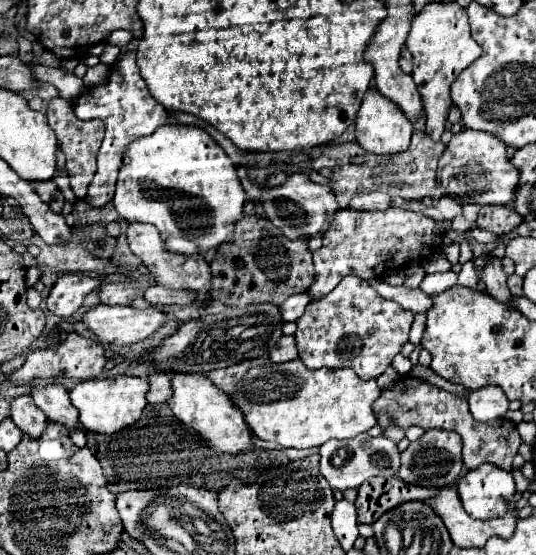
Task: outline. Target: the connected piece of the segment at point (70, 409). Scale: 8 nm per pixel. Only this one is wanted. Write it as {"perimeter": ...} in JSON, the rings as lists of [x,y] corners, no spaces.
{"perimeter":[[[50,384],[44,388],[34,388],[32,398],[36,402],[36,406],[40,410],[44,410],[44,414],[58,424],[64,424],[68,430],[78,430],[80,422],[78,422],[78,410],[70,404],[70,396],[68,390],[60,384]]]}

